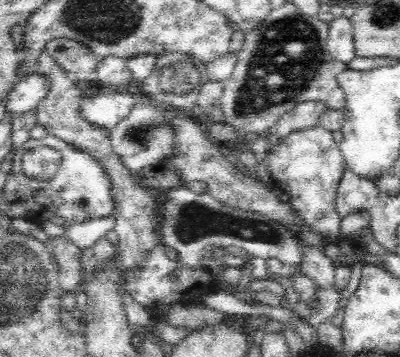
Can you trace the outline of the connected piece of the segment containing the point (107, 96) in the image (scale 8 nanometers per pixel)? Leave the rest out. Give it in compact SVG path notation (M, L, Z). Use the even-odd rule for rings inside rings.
M106 90L95 96L85 95L80 103L80 114L90 124L110 133L134 107L137 95L130 90Z

